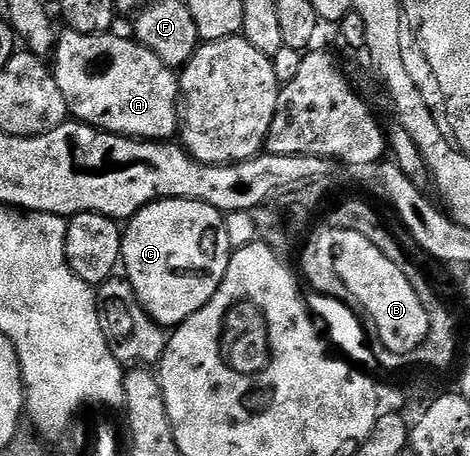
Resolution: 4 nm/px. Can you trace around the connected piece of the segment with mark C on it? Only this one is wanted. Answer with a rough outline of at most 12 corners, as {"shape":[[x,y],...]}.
{"shape":[[152,201],[123,273],[162,327],[202,309],[233,252],[221,212]]}

